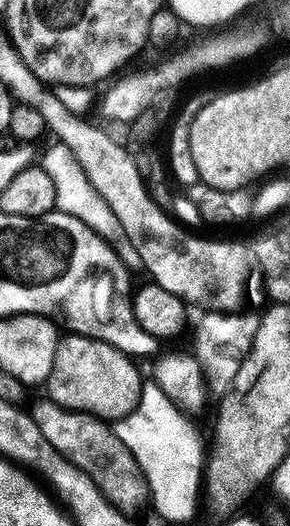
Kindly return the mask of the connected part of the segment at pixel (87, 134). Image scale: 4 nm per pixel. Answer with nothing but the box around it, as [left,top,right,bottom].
[24,86,252,313]

